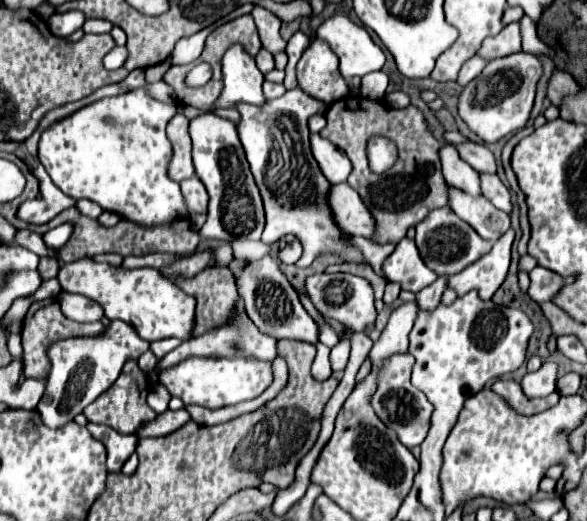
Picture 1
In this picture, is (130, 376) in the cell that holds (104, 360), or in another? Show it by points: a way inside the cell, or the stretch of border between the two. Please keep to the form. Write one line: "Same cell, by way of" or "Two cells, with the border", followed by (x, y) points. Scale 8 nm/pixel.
Two cells, with the border (83, 412), (86, 406), (95, 402), (98, 396), (101, 396), (116, 382), (123, 365), (129, 359), (138, 361)

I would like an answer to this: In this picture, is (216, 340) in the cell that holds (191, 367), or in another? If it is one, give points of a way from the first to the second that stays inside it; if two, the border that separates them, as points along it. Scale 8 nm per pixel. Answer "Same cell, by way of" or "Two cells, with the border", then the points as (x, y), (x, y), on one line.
Two cells, with the border (159, 375), (164, 370), (177, 366), (179, 361), (185, 360), (190, 356), (234, 357), (243, 354), (255, 356), (260, 360), (272, 361)

